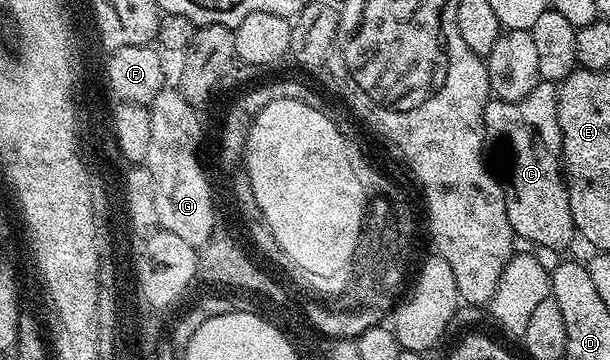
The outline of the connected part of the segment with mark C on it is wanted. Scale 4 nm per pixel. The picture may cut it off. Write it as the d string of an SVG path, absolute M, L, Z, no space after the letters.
M541 80L522 100L490 100L484 109L486 158L504 187L506 216L512 233L517 239L525 238L544 250L564 250L578 238L562 169L564 145L556 111L556 91L553 83Z

